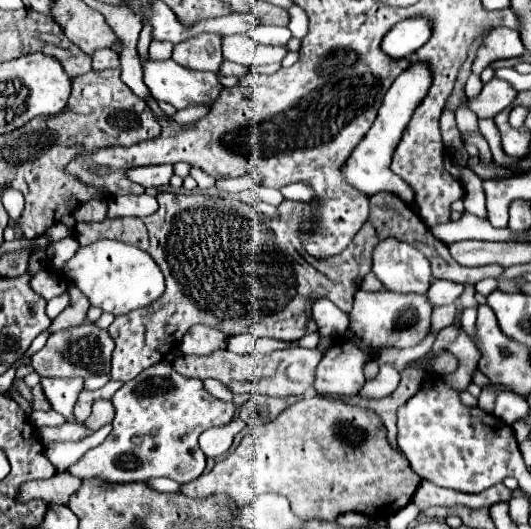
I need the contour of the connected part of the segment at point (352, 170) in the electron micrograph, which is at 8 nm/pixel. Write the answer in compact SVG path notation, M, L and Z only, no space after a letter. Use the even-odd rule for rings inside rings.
M415 65L411 69L407 69L405 73L401 73L393 85L389 87L383 105L379 107L379 115L373 123L373 127L369 129L369 133L365 135L365 139L353 149L345 169L345 179L357 187L359 191L365 191L367 195L375 195L379 191L389 191L393 195L397 195L399 199L403 199L405 203L413 203L413 189L407 181L401 181L401 177L397 177L391 169L391 151L395 151L413 111L417 109L417 105L421 103L421 99L425 97L425 91L429 91L431 87L431 73L425 65Z

